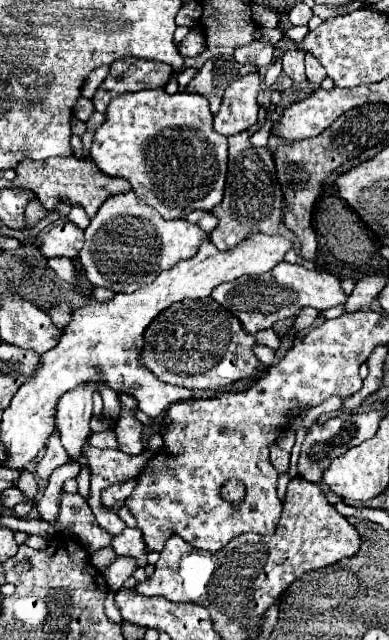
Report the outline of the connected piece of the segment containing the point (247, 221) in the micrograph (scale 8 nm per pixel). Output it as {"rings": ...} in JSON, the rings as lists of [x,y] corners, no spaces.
{"rings":[[[245,130],[229,136],[229,174],[225,184],[225,196],[219,206],[211,212],[217,216],[219,224],[211,232],[211,240],[219,250],[231,250],[241,240],[253,234],[277,234],[281,210],[283,210],[283,194],[277,182],[277,172],[273,164],[273,156],[265,148],[255,148],[249,138],[253,132]]]}

